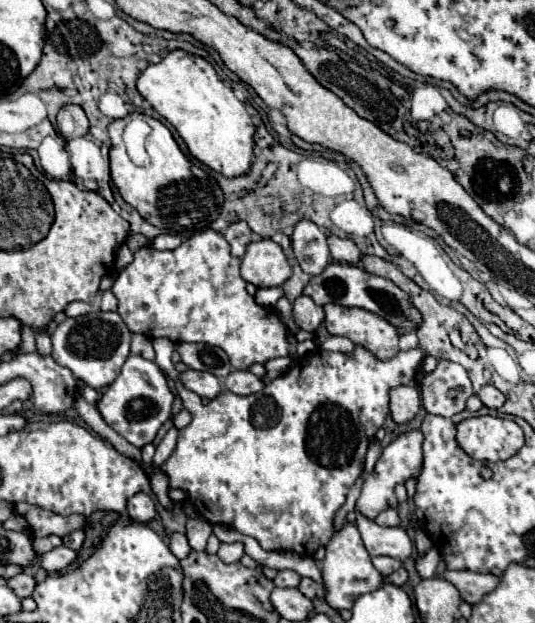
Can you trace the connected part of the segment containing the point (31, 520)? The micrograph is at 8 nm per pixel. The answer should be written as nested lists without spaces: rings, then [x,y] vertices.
[[[18,503],[16,511],[28,521],[30,531],[34,537],[46,537],[46,535],[58,535],[64,537],[76,529],[84,529],[86,519],[82,515],[56,515],[46,509],[38,509],[28,503]]]

